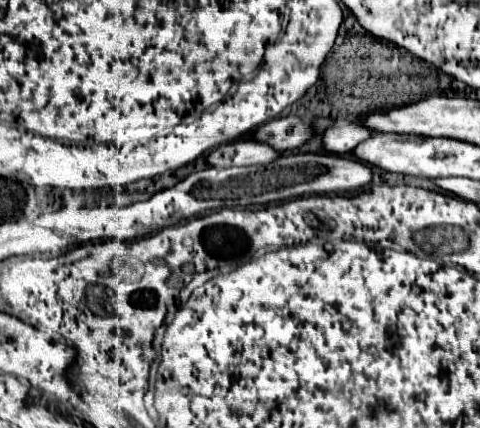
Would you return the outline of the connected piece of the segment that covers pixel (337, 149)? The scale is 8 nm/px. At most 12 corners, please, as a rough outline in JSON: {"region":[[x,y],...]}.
{"region":[[336,124],[324,130],[322,150],[342,156],[372,132],[358,124]]}

